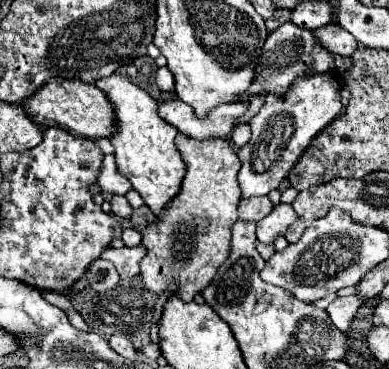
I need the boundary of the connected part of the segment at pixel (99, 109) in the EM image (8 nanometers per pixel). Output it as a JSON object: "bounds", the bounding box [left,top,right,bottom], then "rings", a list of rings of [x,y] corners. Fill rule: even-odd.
{"bounds":[20,78,114,138],"rings":[[[50,78],[40,90],[36,90],[20,106],[24,108],[28,118],[38,126],[58,126],[62,130],[68,130],[70,134],[84,138],[112,136],[114,114],[106,94],[98,90],[94,84],[86,84],[78,78]]]}

